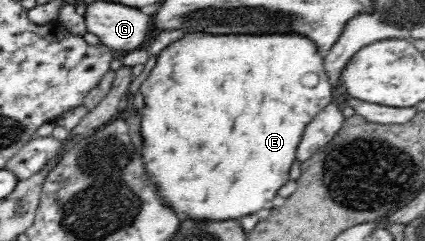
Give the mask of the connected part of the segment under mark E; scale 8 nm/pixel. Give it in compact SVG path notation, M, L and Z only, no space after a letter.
M209 33L185 34L180 39L167 45L156 57L155 66L148 77L141 83L143 95L143 155L149 171L161 185L163 197L175 207L177 213L185 213L195 220L230 220L245 213L255 213L259 209L271 209L277 191L287 183L289 169L296 160L296 149L308 123L311 123L324 107L331 103L333 84L329 81L324 68L324 54L315 41L301 33L272 33L263 35L215 35Z

